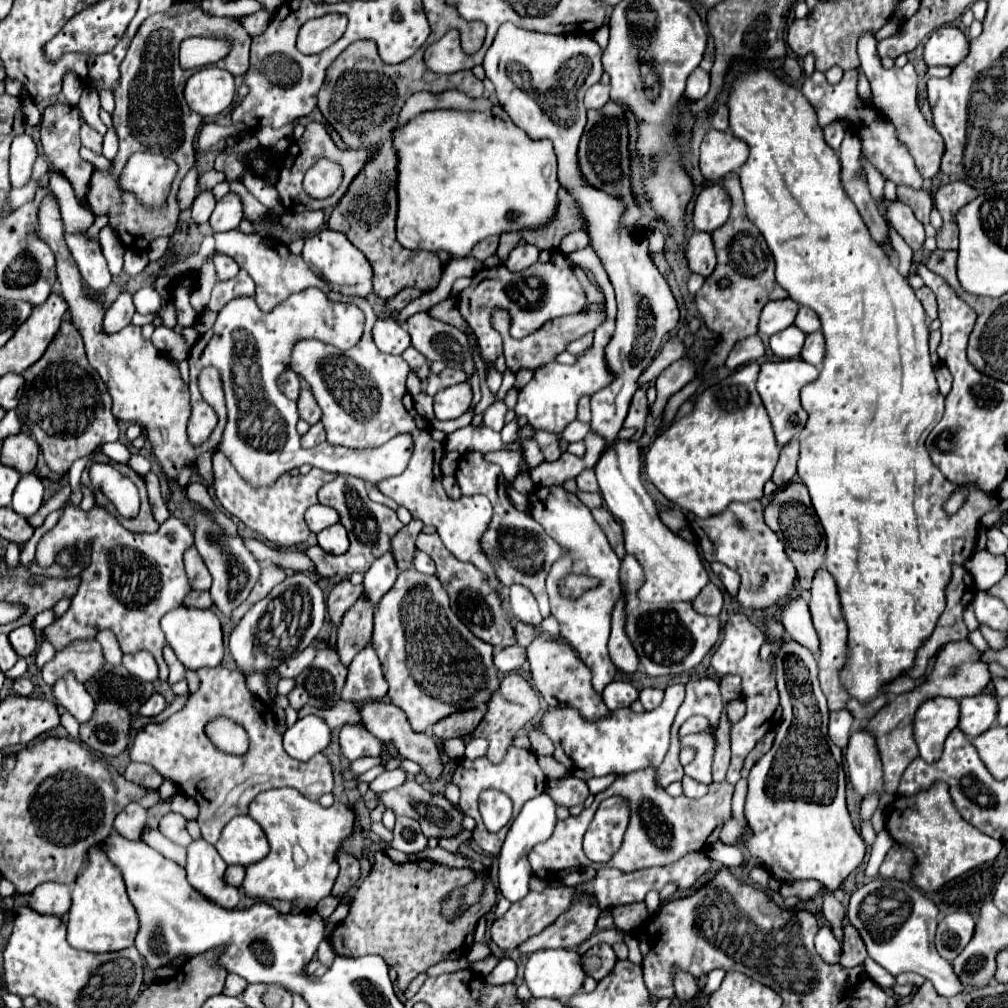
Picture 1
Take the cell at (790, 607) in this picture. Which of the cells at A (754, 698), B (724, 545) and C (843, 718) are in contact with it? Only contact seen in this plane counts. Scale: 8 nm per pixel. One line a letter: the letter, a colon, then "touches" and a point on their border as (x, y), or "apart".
A: apart
B: touches (786, 601)
C: apart

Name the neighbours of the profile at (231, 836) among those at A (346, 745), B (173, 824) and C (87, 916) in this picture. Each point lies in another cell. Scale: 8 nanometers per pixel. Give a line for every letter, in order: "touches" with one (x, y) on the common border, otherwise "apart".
A: apart
B: apart
C: apart

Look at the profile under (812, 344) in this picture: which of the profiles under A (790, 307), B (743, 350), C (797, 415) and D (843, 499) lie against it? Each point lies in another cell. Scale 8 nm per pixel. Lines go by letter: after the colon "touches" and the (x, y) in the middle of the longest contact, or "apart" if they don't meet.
A: apart
B: apart
C: touches (808, 363)
D: touches (824, 348)

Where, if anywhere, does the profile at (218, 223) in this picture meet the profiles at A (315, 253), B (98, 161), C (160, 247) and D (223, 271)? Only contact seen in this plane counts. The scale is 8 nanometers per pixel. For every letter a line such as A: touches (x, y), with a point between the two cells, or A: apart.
A: apart
B: apart
C: apart
D: apart

